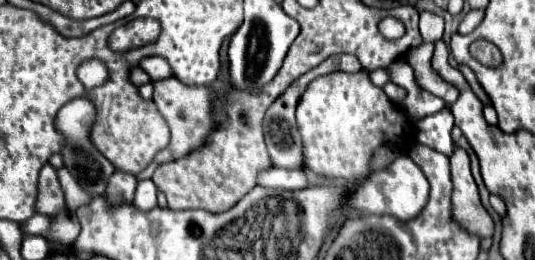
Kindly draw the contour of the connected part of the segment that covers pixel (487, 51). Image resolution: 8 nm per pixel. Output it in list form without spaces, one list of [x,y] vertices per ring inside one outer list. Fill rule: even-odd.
[[[478,40],[473,42],[469,47],[470,54],[481,61],[483,65],[489,65],[489,67],[495,67],[495,65],[501,65],[503,63],[503,55],[501,51],[491,42],[485,40]]]

